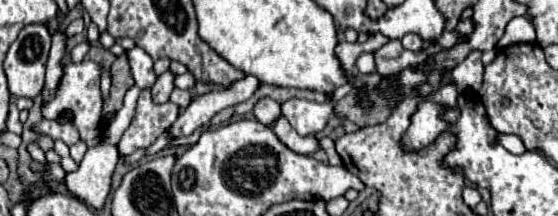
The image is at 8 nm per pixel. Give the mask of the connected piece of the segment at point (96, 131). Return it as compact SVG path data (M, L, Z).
M82 60L78 64L68 62L64 66L64 76L60 80L60 86L54 94L52 100L42 104L42 116L48 120L56 120L56 116L64 112L72 112L72 122L80 132L80 138L88 146L96 146L102 142L102 132L100 132L100 110L102 110L102 94L100 94L100 70L98 64L92 60Z

